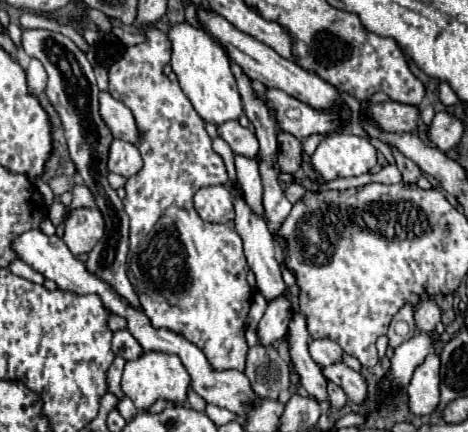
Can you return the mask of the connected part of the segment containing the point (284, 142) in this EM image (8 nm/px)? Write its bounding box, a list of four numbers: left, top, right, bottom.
[278,132,302,174]

